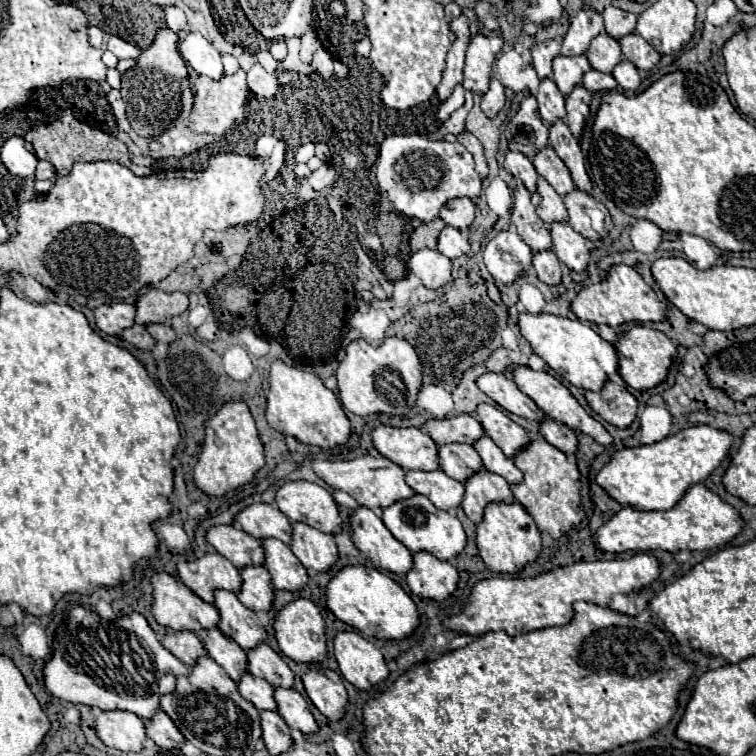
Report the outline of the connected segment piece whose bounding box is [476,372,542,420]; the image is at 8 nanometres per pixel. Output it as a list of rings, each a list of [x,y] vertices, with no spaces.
[[[486,372],[486,374],[478,376],[476,384],[488,398],[492,398],[504,410],[508,410],[516,416],[522,416],[526,420],[542,418],[542,410],[534,404],[532,398],[528,398],[526,394],[520,392],[520,388],[514,384],[512,378],[494,374],[494,372]]]

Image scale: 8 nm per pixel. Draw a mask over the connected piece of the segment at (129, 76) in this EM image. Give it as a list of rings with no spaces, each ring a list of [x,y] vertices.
[[[164,26],[158,30],[154,42],[146,50],[142,50],[142,54],[138,58],[138,66],[134,70],[128,70],[126,74],[122,74],[122,98],[126,100],[126,114],[128,114],[132,128],[140,136],[160,134],[162,130],[168,128],[168,122],[178,116],[180,106],[182,106],[180,104],[180,76],[186,76],[186,62],[178,52],[178,36],[168,26]]]

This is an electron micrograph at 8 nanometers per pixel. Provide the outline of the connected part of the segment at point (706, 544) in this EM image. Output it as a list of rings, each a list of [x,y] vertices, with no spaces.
[[[694,484],[686,490],[680,502],[666,512],[642,512],[634,508],[618,510],[594,534],[594,546],[608,554],[622,552],[680,552],[680,550],[710,550],[732,540],[744,526],[738,510],[710,492],[704,484]]]

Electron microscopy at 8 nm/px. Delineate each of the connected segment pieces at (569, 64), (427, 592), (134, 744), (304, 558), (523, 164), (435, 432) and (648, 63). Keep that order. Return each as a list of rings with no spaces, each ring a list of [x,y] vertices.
[[[558,54],[552,64],[554,64],[554,76],[552,78],[554,78],[556,86],[562,90],[564,96],[570,94],[570,90],[578,82],[582,82],[582,74],[586,70],[590,70],[590,62],[584,54],[580,54],[580,56],[562,56],[562,54]]]
[[[426,550],[414,552],[414,566],[406,574],[412,594],[432,600],[448,598],[458,584],[458,572],[450,562],[442,562]]]
[[[92,710],[96,716],[96,736],[110,748],[118,748],[122,752],[138,752],[142,750],[142,742],[146,738],[144,722],[132,712],[126,710]]]
[[[302,522],[292,524],[290,550],[306,568],[312,568],[316,572],[328,570],[338,560],[334,536]]]
[[[506,150],[506,160],[504,160],[504,168],[508,172],[512,172],[514,176],[518,176],[524,186],[534,192],[534,186],[536,186],[536,180],[538,180],[538,172],[534,168],[534,164],[530,162],[530,158],[522,152],[514,152],[514,150]]]
[[[458,414],[452,418],[430,418],[424,424],[424,430],[430,438],[440,446],[446,442],[464,442],[474,444],[480,436],[484,436],[482,424],[470,414]]]
[[[636,32],[620,38],[620,46],[622,46],[624,58],[634,62],[638,70],[650,70],[660,60],[660,54]]]

